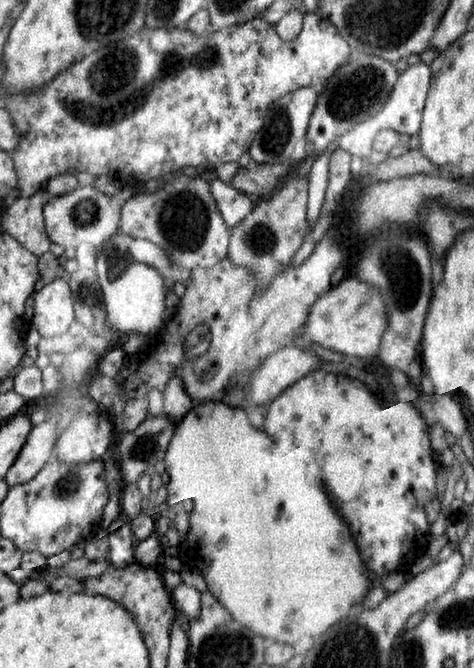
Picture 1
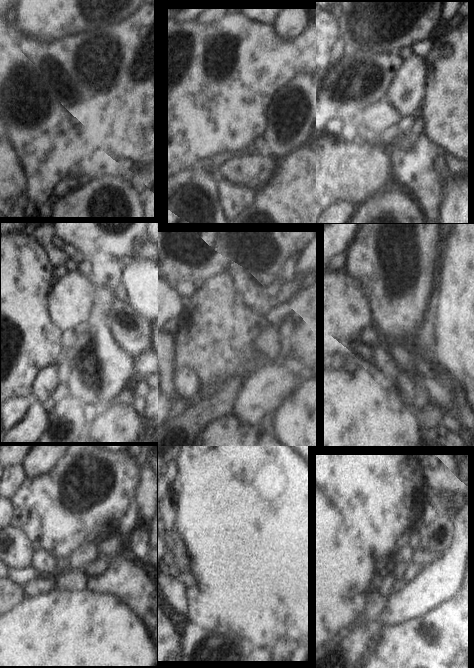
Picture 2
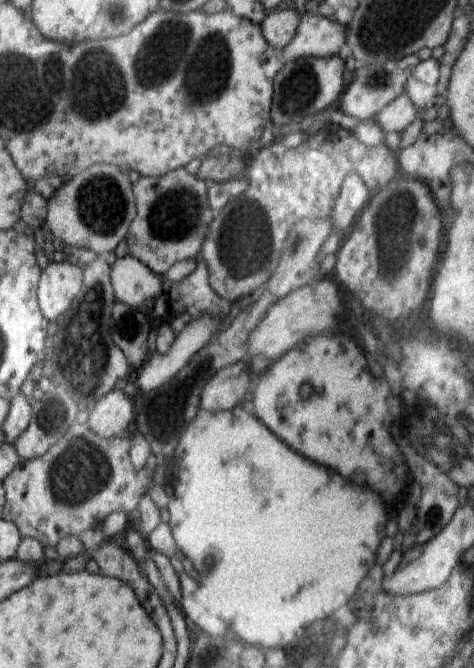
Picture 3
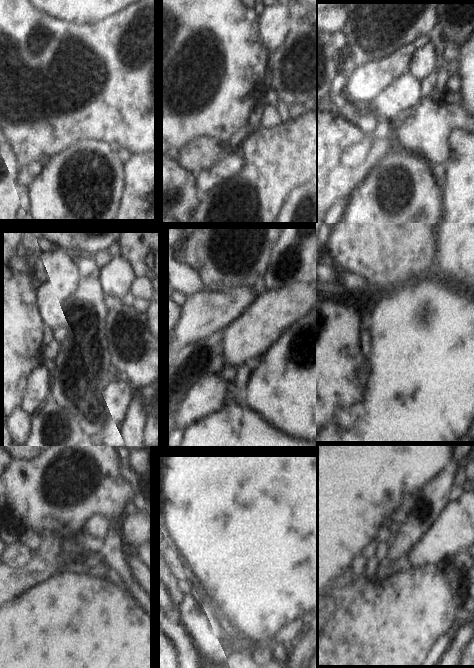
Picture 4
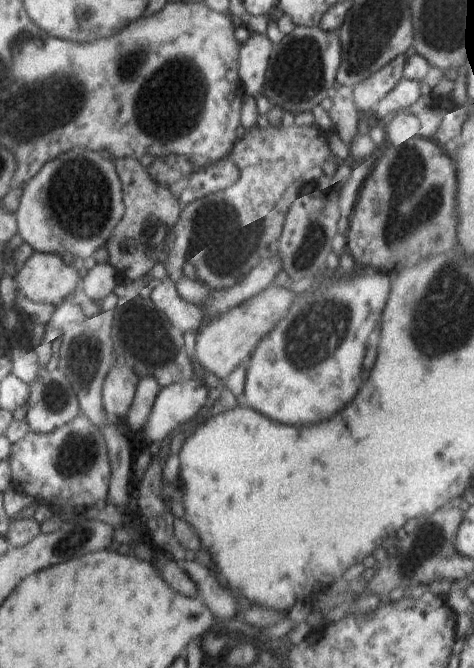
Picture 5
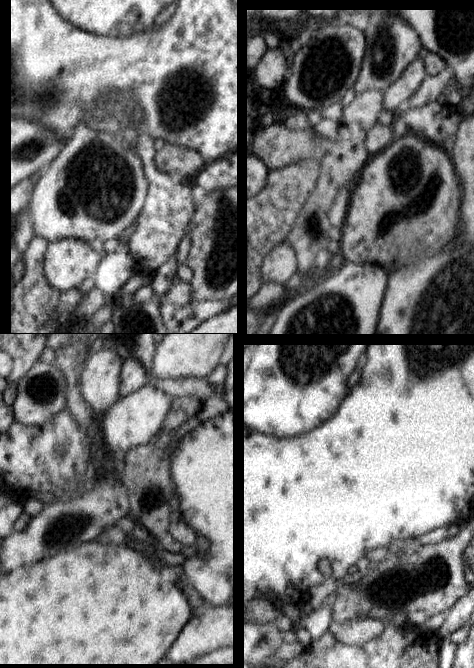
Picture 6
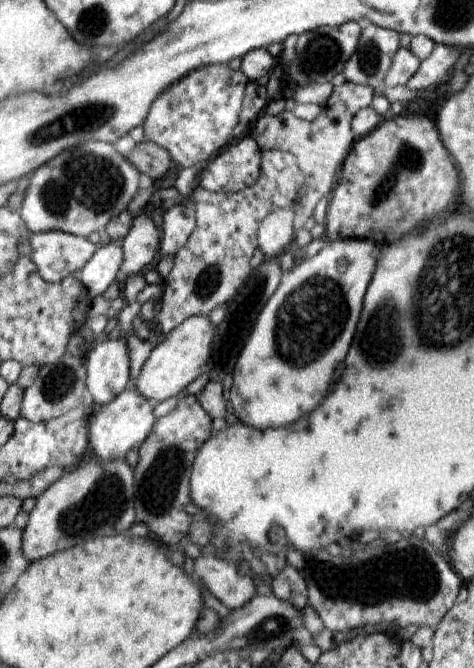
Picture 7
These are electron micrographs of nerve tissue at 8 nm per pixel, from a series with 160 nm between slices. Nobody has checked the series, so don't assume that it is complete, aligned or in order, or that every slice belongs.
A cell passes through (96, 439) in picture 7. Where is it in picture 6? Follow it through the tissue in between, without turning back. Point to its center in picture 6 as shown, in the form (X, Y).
(135, 420)

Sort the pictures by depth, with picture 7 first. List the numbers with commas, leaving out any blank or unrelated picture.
7, 6, 5, 4, 3, 2, 1

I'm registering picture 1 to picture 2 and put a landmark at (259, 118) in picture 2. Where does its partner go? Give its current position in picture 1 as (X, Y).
(246, 122)

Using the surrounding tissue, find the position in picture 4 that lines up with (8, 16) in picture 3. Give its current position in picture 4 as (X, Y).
(0, 1)

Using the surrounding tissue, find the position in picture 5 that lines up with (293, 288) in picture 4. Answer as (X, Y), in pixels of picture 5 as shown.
(298, 287)

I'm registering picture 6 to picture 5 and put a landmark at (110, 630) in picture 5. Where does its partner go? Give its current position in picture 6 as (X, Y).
(94, 631)

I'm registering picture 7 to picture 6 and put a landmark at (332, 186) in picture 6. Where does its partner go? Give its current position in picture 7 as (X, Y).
(322, 177)

